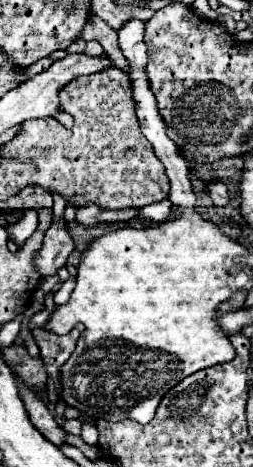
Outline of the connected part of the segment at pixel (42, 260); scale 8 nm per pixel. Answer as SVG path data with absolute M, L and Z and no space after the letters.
M53 194L53 198L55 198L55 202L53 202L53 224L45 232L43 244L33 256L35 270L39 272L39 276L53 276L61 266L65 266L67 256L75 248L73 240L65 228L65 218L63 218L63 210L65 210L67 202L55 194Z

